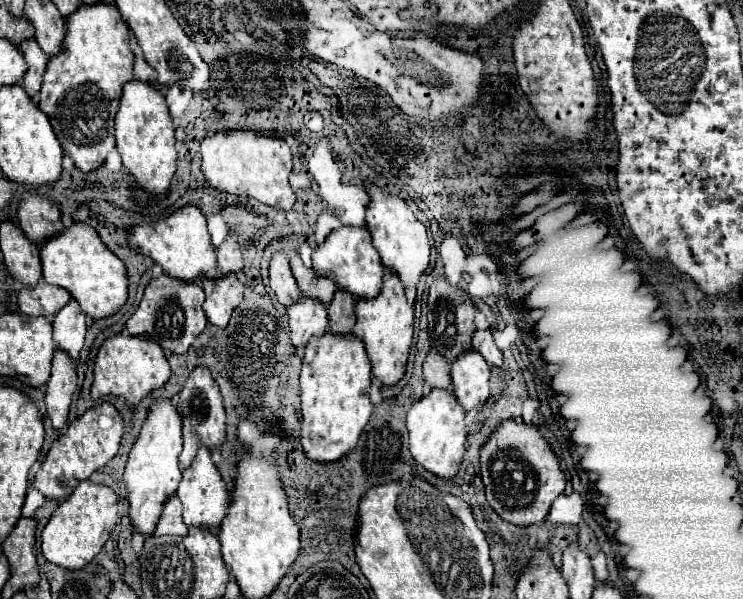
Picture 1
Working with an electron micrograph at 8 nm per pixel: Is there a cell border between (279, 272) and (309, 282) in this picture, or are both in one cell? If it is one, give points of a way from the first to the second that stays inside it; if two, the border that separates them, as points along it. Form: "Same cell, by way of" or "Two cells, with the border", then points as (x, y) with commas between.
Two cells, with the border (289, 254), (290, 267), (293, 276), (297, 281), (297, 286), (299, 287), (301, 297)

